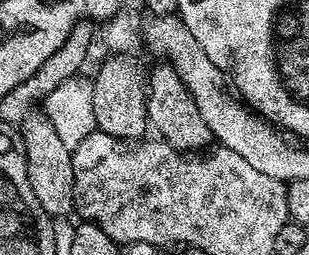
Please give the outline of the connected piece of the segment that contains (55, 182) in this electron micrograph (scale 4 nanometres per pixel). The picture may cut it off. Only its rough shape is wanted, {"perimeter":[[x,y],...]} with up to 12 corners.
{"perimeter":[[45,111],[22,119],[32,194],[52,218],[75,211],[71,148]]}

